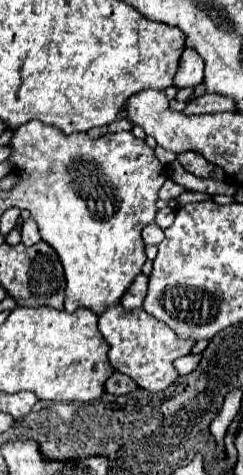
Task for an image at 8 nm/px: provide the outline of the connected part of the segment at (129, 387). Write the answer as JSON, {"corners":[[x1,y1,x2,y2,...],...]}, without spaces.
{"corners":[[115,371,115,373,107,379,105,389,107,389,107,393,111,393,111,395,127,395,129,391,137,391,137,385,133,383,133,379,129,379,129,377,125,377,125,375,121,375,121,373]]}

